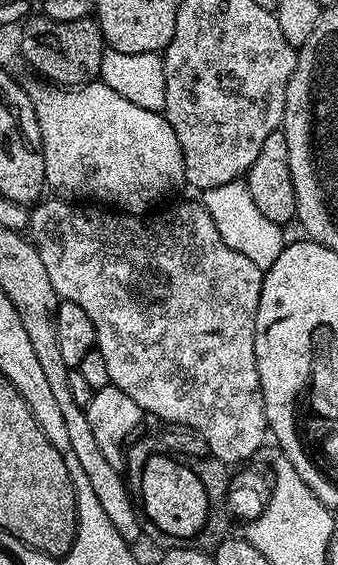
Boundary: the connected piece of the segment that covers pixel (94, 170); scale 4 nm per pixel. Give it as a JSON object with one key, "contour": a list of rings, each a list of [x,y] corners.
{"contour":[[[36,79],[23,80],[22,86],[38,117],[44,150],[44,182],[53,196],[69,201],[95,201],[111,205],[121,213],[144,213],[151,208],[148,207],[151,203],[158,202],[167,191],[184,183],[182,145],[178,145],[174,129],[161,112],[142,109],[142,105],[126,101],[122,93],[114,93],[114,89],[102,81],[61,87]]]}

